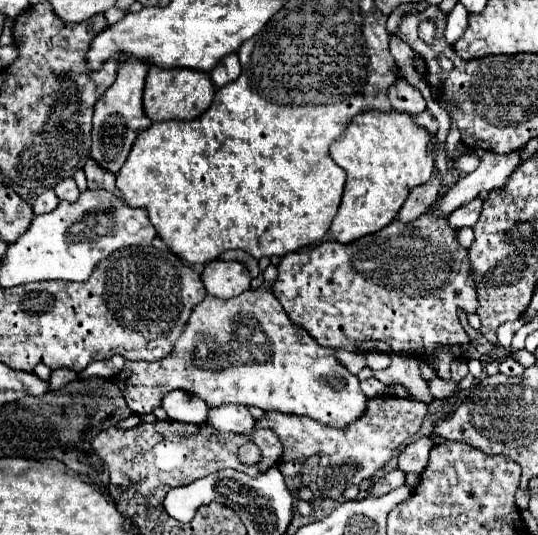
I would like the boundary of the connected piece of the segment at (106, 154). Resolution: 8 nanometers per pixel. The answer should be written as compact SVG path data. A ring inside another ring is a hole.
M130 55L130 59L124 59L120 63L114 85L110 85L110 89L106 89L106 93L94 105L90 157L98 165L102 165L104 169L108 169L112 173L120 171L122 163L126 161L126 157L130 153L130 147L132 147L136 135L140 131L148 129L152 123L150 117L144 113L144 107L142 107L144 79L146 79L148 69L150 69L150 63L146 63L146 59L134 59L134 55Z

